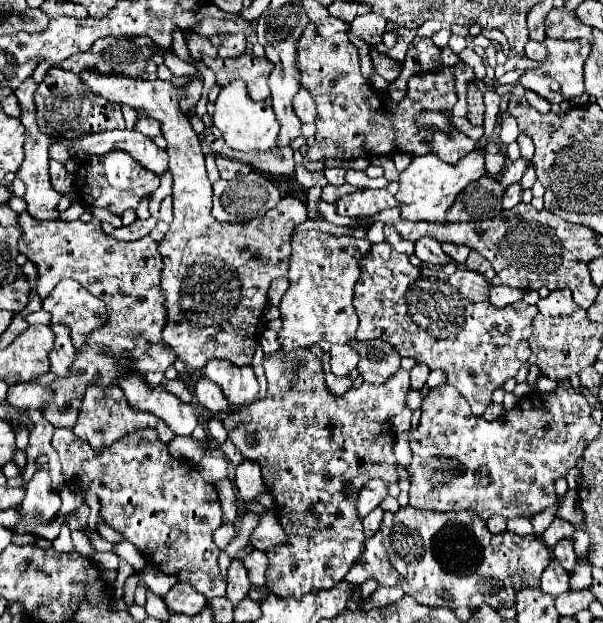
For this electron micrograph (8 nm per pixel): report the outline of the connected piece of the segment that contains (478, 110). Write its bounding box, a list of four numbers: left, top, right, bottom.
[466,81,484,125]

